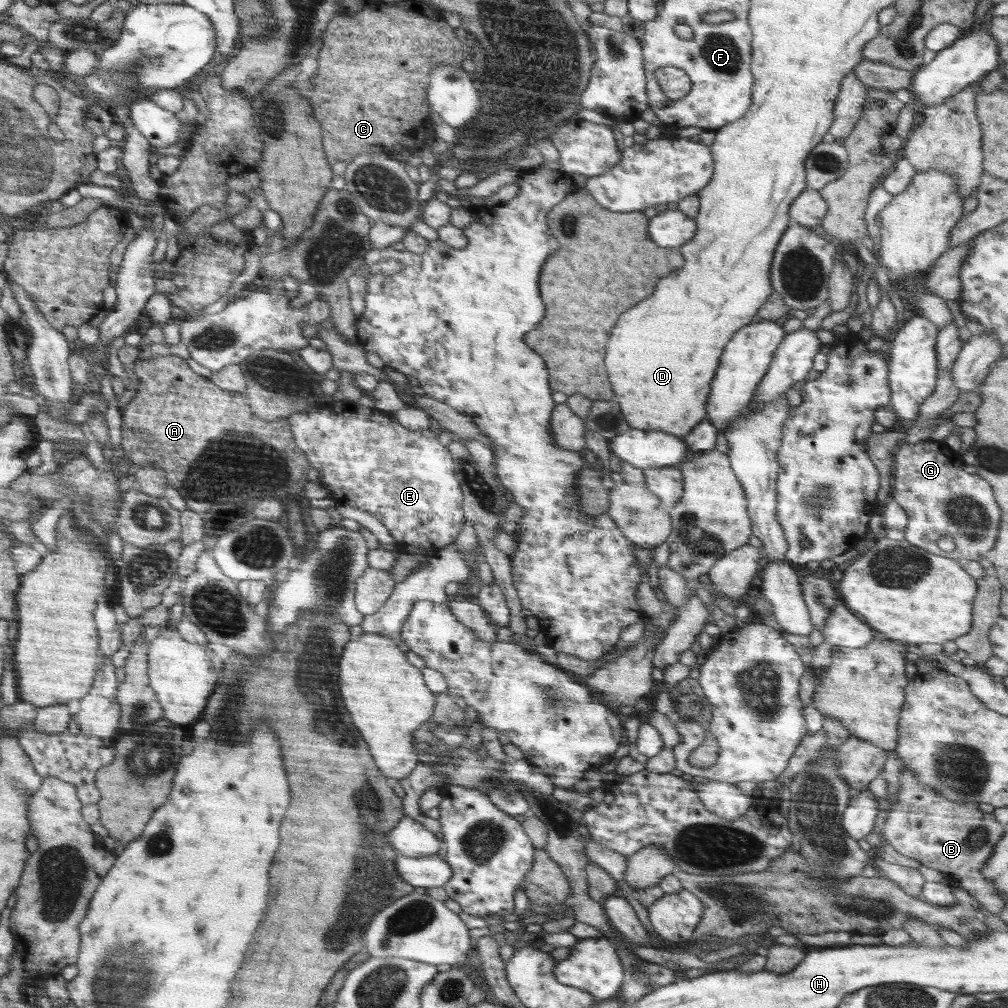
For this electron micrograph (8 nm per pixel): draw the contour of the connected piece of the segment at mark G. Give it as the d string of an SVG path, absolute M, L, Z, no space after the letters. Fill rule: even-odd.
M925 439L916 444L899 443L894 453L893 483L890 490L890 500L896 501L909 515L908 524L904 529L905 539L914 546L928 551L936 556L950 558L957 561L966 558L978 562L984 558L990 558L996 532L1000 524L1000 508L994 502L992 488L988 482L984 482L976 473L966 473L961 467L959 456L949 450L945 441L933 441ZM940 538L952 538L954 550L941 550L938 547Z

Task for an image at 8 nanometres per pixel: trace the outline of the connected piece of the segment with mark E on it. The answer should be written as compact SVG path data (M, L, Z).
M342 398L334 399L325 408L292 414L288 419L295 444L307 455L310 467L318 470L320 480L329 490L328 497L333 498L336 505L347 504L375 516L389 530L399 553L434 558L441 548L454 542L460 534L465 516L462 512L462 490L454 476L454 462L450 452L438 444L436 434L429 428L408 430L382 411Z

